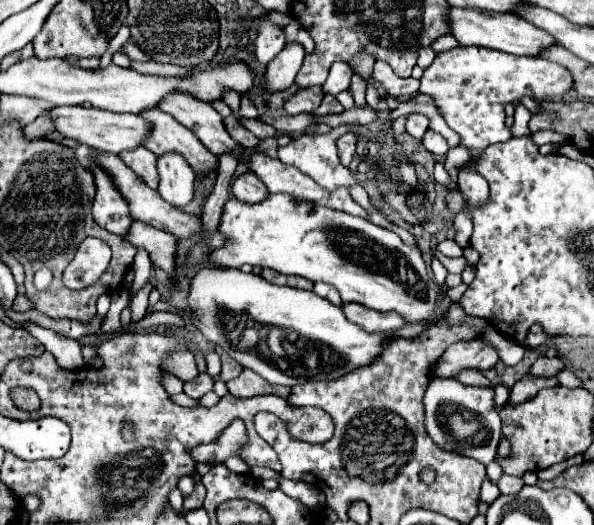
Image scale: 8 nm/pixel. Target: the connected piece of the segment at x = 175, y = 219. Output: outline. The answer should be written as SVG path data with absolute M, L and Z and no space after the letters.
M78 145L76 147L76 161L80 161L80 165L84 165L84 169L88 169L88 171L92 171L92 167L98 165L98 167L102 167L112 177L116 189L120 191L120 195L128 203L130 215L132 215L134 221L148 223L148 225L152 225L152 227L156 227L160 231L168 231L168 233L172 233L176 237L184 237L184 239L186 237L198 237L202 233L198 217L186 215L180 209L168 205L168 201L164 201L156 189L150 189L148 185L144 185L144 181L140 181L140 177L136 177L136 173L128 165L124 165L124 161L118 155L98 151L98 149L92 149L88 145Z

